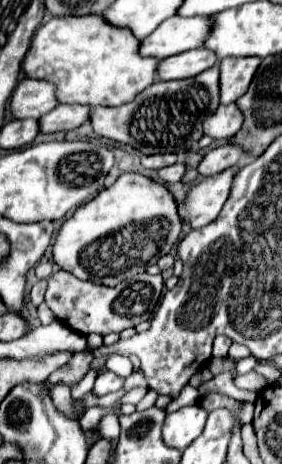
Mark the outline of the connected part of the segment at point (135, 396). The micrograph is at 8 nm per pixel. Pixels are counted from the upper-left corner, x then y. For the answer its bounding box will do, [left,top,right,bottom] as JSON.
[120,387,148,405]

